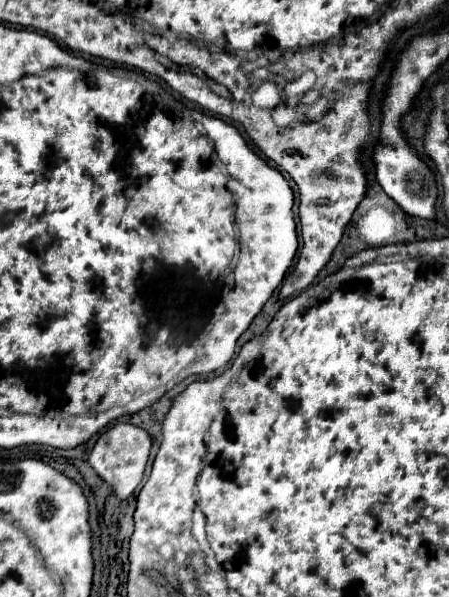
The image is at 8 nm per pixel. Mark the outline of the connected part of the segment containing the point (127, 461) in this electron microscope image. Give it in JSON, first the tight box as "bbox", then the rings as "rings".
{"bbox":[89,423,151,501],"rings":[[[115,423],[97,439],[89,457],[89,465],[105,483],[111,485],[115,497],[125,501],[133,495],[133,491],[139,487],[143,479],[149,451],[151,451],[151,437],[141,427],[135,427],[131,423]]]}

